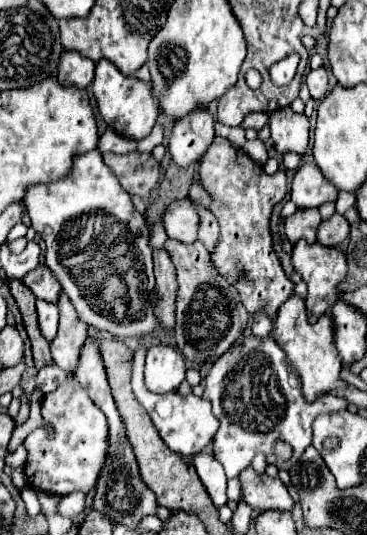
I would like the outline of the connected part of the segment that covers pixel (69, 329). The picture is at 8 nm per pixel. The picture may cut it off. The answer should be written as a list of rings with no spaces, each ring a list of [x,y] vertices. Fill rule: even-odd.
[[[64,292],[60,294],[58,308],[62,310],[62,318],[60,318],[58,336],[50,344],[52,346],[52,358],[54,358],[54,364],[58,364],[62,370],[74,372],[78,368],[80,350],[88,338],[88,334],[86,334],[88,324],[80,320],[74,304],[66,298]]]

